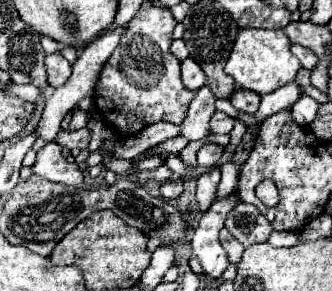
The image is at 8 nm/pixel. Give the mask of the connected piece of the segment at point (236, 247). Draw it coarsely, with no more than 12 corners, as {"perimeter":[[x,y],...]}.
{"perimeter":[[226,228],[219,232],[228,261],[238,265],[244,245],[232,237]]}

